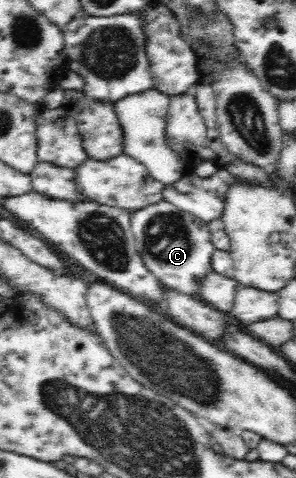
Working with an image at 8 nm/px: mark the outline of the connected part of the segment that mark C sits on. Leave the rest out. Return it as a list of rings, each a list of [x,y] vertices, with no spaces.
[[[163,199],[133,212],[130,226],[145,266],[170,290],[197,300],[203,282],[214,272],[212,258],[216,248],[207,224]]]

